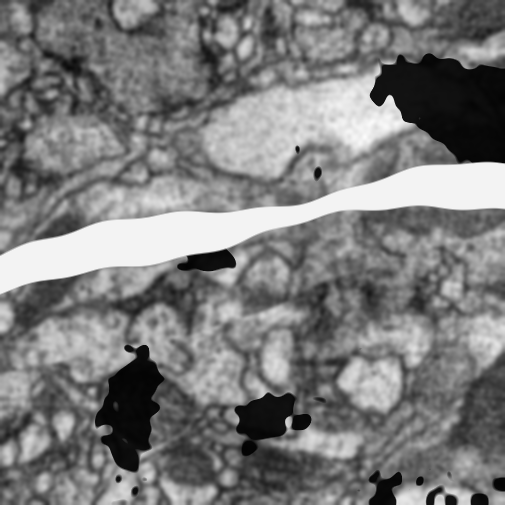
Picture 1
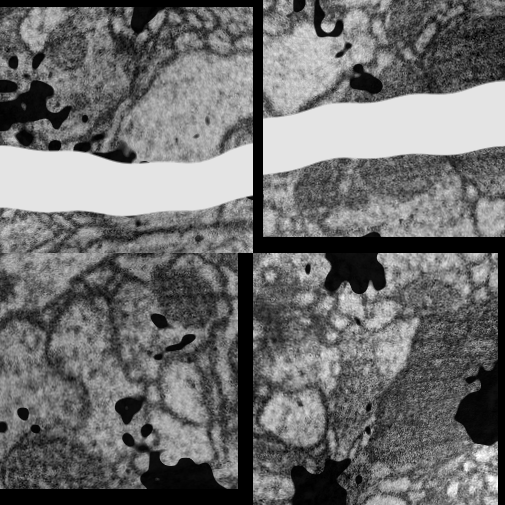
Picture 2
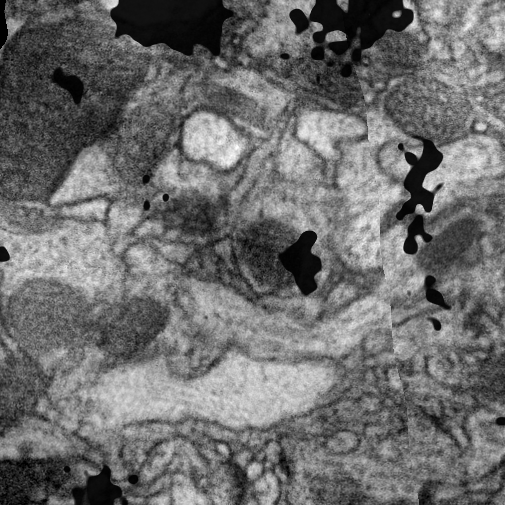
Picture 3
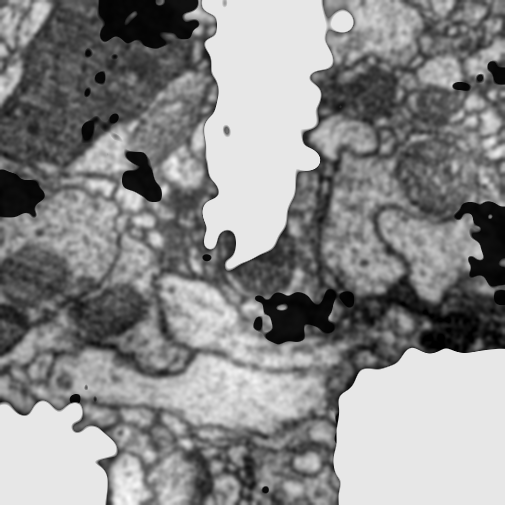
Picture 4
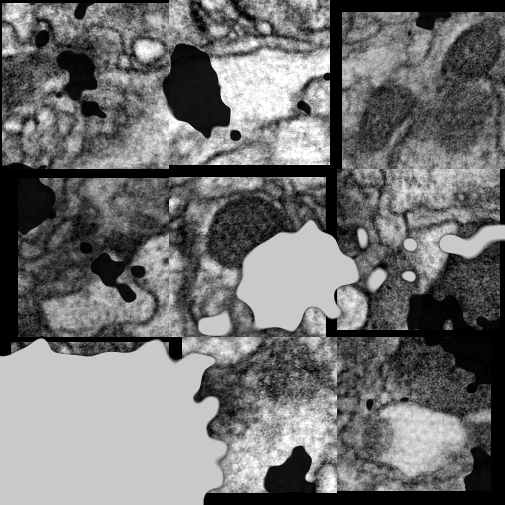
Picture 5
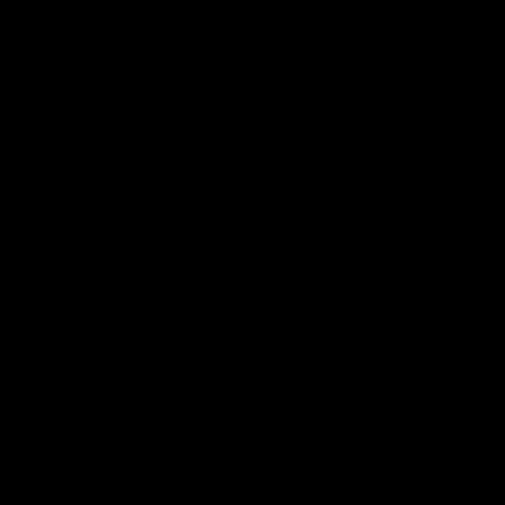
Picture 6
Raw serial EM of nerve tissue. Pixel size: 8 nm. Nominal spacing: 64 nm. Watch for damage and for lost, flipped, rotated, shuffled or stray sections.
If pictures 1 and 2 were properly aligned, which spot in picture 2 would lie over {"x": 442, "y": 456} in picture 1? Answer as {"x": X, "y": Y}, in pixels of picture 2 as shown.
{"x": 366, "y": 473}

